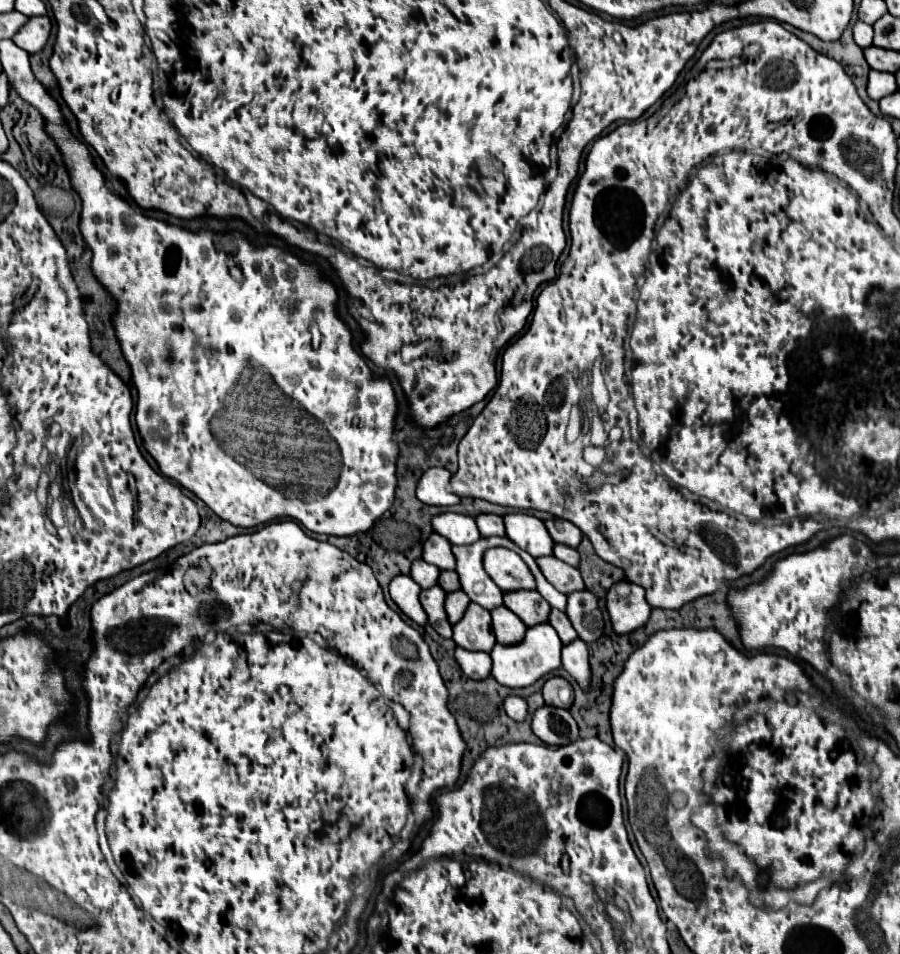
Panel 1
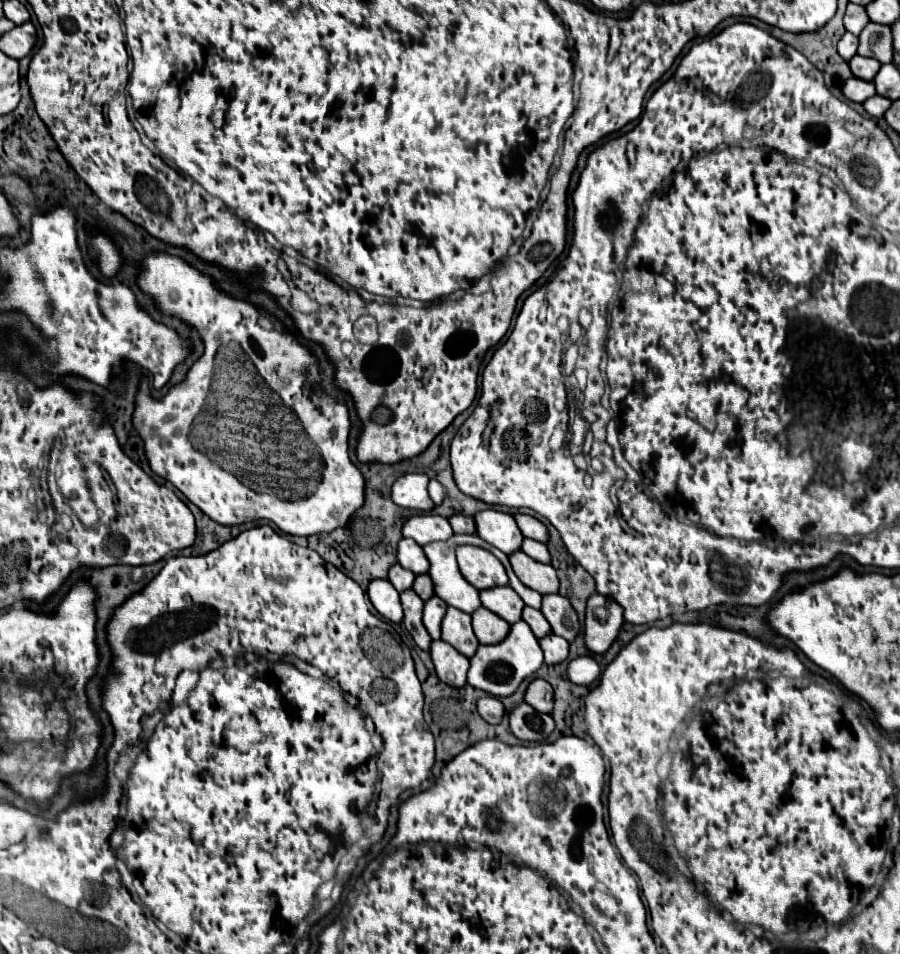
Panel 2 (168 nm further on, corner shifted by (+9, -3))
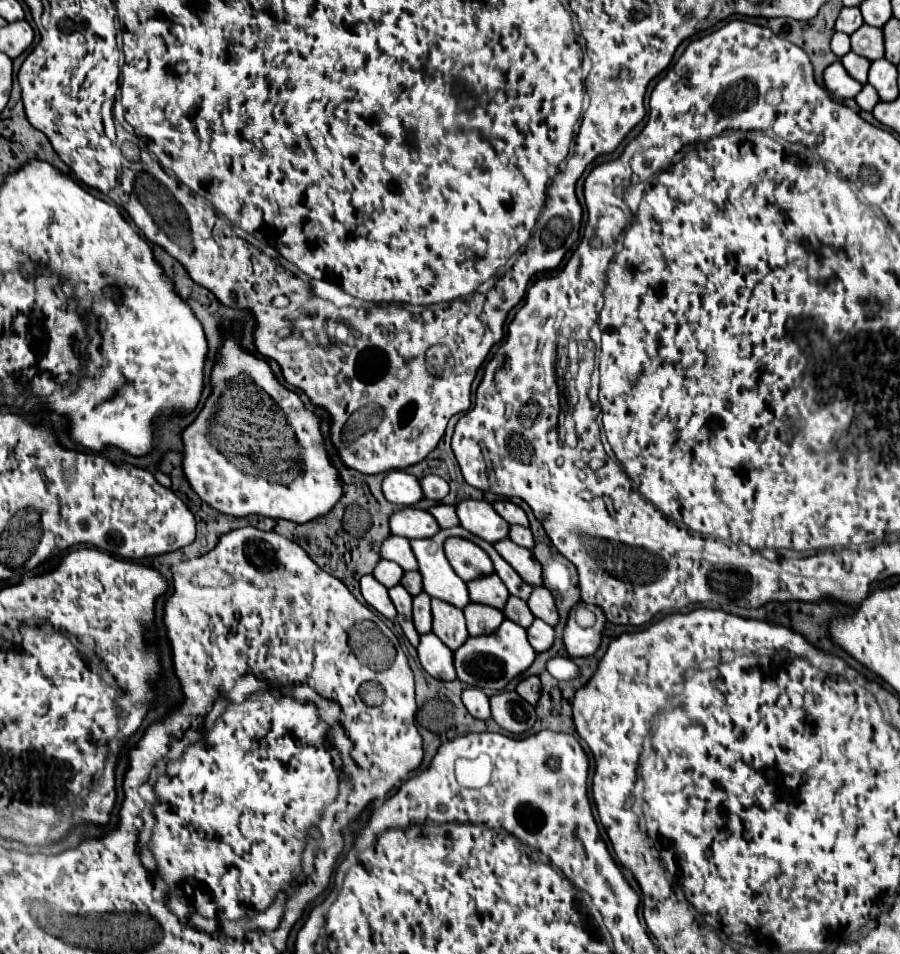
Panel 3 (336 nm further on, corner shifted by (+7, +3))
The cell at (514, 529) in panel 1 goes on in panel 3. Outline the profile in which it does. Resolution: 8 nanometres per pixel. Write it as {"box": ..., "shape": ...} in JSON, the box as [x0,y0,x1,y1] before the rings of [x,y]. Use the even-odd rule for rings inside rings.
{"box":[457,501,509,543],"shape":[[[461,501],[457,503],[457,515],[461,527],[469,529],[473,535],[489,543],[497,543],[509,537],[509,523],[501,515],[497,515],[493,505],[489,505],[487,501]]]}

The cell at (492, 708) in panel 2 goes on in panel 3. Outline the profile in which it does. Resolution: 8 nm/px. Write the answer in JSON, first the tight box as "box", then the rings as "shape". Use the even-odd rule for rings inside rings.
{"box":[463,687,491,719],"shape":[[[469,687],[463,691],[463,703],[469,709],[469,713],[477,719],[489,719],[491,717],[491,705],[489,705],[489,697],[477,689],[477,687]]]}

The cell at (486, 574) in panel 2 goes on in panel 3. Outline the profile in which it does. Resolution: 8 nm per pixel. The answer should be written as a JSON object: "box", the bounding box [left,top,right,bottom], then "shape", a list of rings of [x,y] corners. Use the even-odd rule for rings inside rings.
{"box":[445,537,495,581],"shape":[[[453,537],[445,541],[445,555],[449,557],[449,563],[453,565],[453,571],[463,581],[473,581],[473,579],[491,575],[495,571],[489,555],[479,545],[467,539]]]}

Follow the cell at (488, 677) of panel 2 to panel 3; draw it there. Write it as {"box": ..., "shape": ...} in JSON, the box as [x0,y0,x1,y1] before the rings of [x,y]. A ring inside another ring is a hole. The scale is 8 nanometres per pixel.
{"box":[455,619,537,691],"shape":[[[505,619],[495,633],[467,639],[465,645],[455,651],[455,669],[457,677],[471,687],[503,691],[511,679],[531,667],[535,657],[537,653],[527,639],[527,631],[521,625],[515,625],[511,619]]]}

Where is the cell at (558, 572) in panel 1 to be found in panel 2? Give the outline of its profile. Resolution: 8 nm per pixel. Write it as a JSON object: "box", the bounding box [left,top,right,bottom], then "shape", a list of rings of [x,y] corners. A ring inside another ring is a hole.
{"box":[509,551,559,595],"shape":[[[515,551],[509,557],[509,563],[515,571],[515,575],[519,577],[519,581],[523,585],[527,585],[529,589],[547,595],[549,593],[557,593],[559,591],[559,579],[555,575],[555,569],[551,565],[539,563],[535,559],[531,559],[529,555],[525,555],[523,551]]]}

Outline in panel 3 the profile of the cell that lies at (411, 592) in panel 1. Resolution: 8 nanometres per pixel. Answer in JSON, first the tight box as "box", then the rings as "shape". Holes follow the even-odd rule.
{"box":[361,575,397,621],"shape":[[[373,575],[361,577],[361,593],[363,593],[365,601],[371,607],[375,607],[381,615],[385,615],[391,621],[397,617],[397,609],[393,609],[393,603],[389,601],[389,589],[385,585],[381,585]]]}

